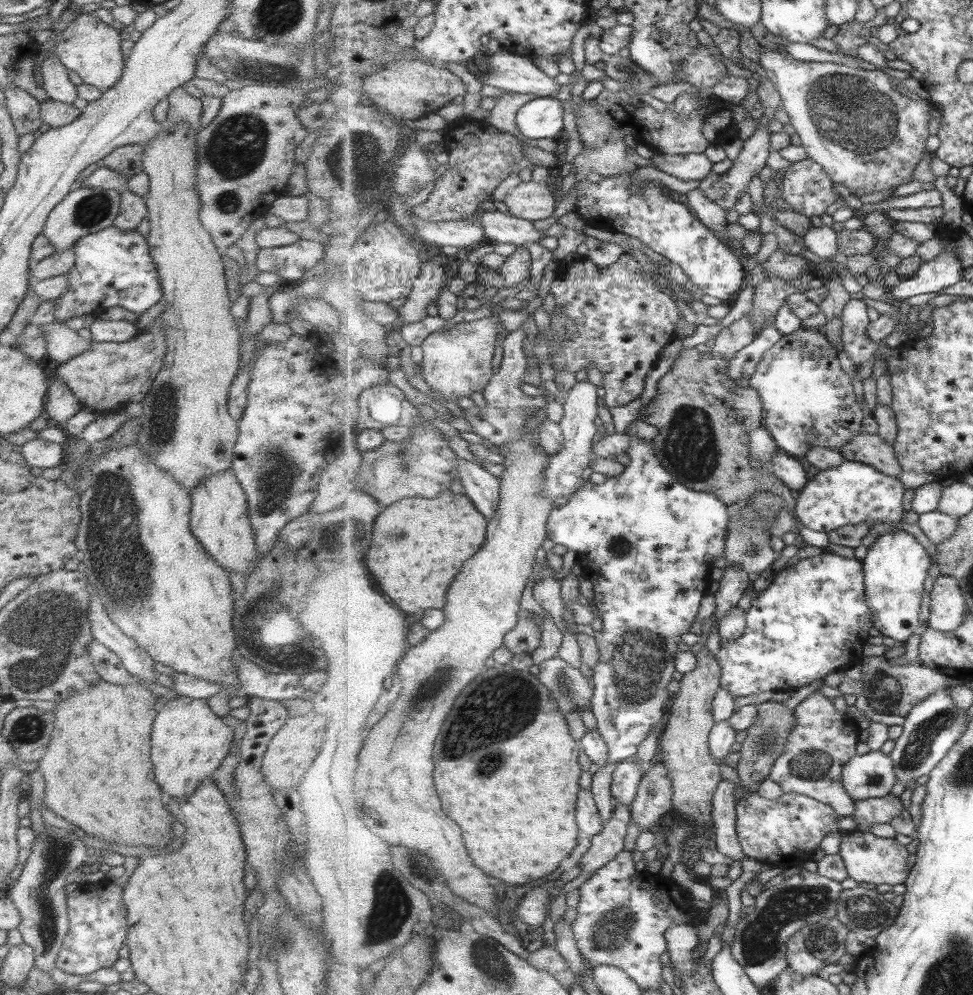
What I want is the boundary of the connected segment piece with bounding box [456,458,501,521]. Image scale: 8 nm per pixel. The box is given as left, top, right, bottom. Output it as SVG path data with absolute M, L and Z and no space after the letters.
M459 458L456 462L464 493L489 519L494 517L500 503L501 480L477 461Z

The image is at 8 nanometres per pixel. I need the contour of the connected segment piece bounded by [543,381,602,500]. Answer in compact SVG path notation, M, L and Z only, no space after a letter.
M578 382L568 392L563 404L564 416L559 422L565 437L561 452L550 455L550 464L546 470L546 479L543 483L544 495L547 498L571 496L584 486L583 472L591 466L595 459L594 443L597 432L602 432L599 425L599 403L601 397L597 394L597 386L591 382Z

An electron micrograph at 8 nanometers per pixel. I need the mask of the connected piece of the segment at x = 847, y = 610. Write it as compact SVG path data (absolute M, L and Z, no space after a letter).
M826 552L801 559L792 569L779 570L771 584L751 603L743 636L734 641L722 638L722 649L716 654L723 668L722 688L729 690L734 698L767 691L790 693L865 659L863 648L867 641L859 632L869 630L875 621L866 597L866 576L861 559Z

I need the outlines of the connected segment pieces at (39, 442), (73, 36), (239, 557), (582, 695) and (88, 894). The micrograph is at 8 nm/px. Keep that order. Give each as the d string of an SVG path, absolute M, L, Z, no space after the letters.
M35 437L20 446L20 453L30 467L42 469L64 464L63 445Z
M80 12L60 33L55 50L57 58L67 70L76 72L83 83L103 92L110 89L122 73L125 58L120 49L119 33L91 13Z
M231 471L215 474L190 488L189 530L199 544L211 554L222 569L229 568L247 578L254 571L254 558L258 555L250 521L248 520L246 496Z
M556 655L553 660L541 664L539 681L551 691L551 699L561 715L581 713L592 703L594 687L588 672L584 668L571 666Z
M114 880L81 885L66 895L68 929L55 959L55 967L67 974L87 975L99 968L111 968L127 936L127 909L122 888Z

